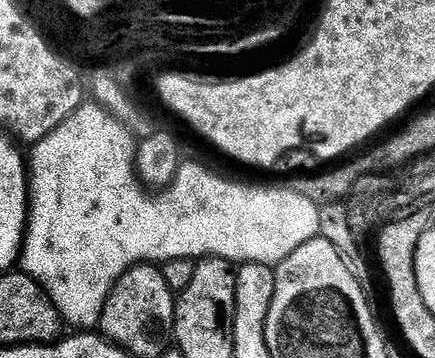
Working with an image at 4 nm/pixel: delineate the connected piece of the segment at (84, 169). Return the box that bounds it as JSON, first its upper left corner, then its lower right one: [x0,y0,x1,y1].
[22,101,320,333]

